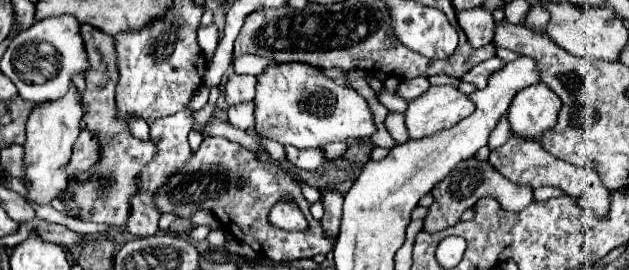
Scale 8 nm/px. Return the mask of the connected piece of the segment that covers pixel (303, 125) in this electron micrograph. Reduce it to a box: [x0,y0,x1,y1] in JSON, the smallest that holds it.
[256,63,376,147]

